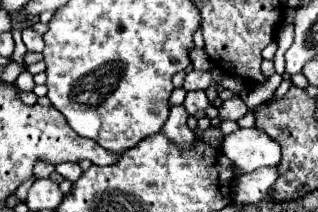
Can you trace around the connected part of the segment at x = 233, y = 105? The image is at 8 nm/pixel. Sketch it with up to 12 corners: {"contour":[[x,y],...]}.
{"contour":[[240,96],[220,108],[222,120],[240,120],[248,106]]}

